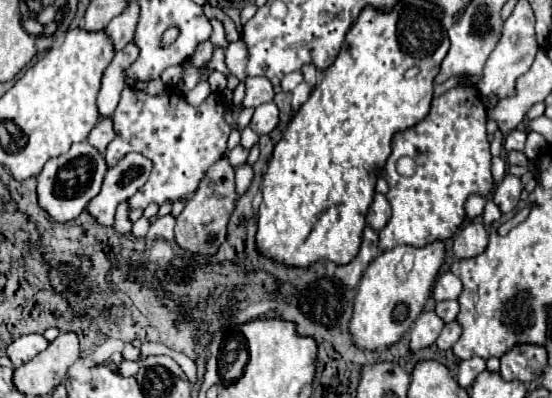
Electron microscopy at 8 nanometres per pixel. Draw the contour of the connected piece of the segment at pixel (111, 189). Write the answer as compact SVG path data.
M129 153L125 161L119 161L117 167L107 171L101 193L87 207L89 215L99 225L113 227L117 205L125 201L125 197L131 197L141 185L145 185L151 167L153 165L149 165L149 159L141 157L139 153Z

